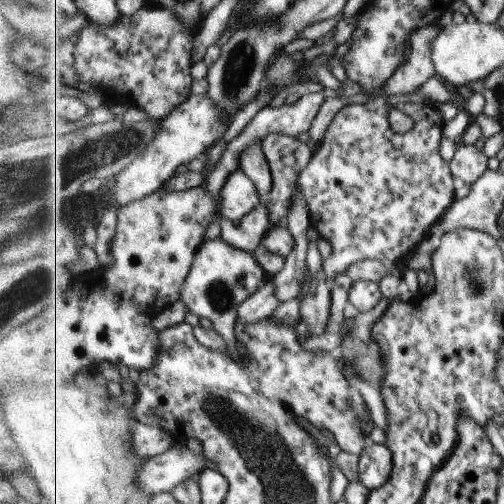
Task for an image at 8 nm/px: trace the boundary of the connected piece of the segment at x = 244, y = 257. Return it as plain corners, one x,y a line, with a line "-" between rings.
219,236
215,240
205,240
201,244
191,266
189,276
185,278
180,300
193,313
210,320
217,332
225,338
228,355
232,360
238,362
240,355
236,348
238,341
236,327
239,321
240,306
252,294
255,294
267,279
264,267
261,266
253,253
235,248

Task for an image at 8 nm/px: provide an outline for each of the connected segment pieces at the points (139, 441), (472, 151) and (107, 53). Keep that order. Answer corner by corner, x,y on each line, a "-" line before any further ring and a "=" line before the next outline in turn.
135,420
133,424
133,452
141,458
154,457
172,448
172,434
157,425
147,425
=
460,143
450,162
455,180
461,179
468,185
475,184
487,172
487,159
480,145
=
148,2
141,12
135,16
123,16
117,26
99,26
95,22
85,21
69,29
66,38
69,45
68,67
63,76
61,89
67,91
84,91
85,94
97,92
104,98
105,104
111,108
117,104
138,107
149,117
168,117
178,106
181,106
189,97
188,89
191,86
191,50
193,38
197,34
187,30
187,24
181,18
161,5

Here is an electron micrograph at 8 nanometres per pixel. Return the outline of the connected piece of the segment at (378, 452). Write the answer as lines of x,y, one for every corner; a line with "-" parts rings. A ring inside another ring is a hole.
369,436
367,448
360,456
360,481
370,490
383,488
392,477
393,452
387,444
377,444

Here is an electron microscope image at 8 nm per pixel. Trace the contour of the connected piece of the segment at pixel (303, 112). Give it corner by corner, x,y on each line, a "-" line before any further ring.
309,93
307,95
303,95
295,104
287,105
281,104
280,107
271,107
266,106
257,114
257,116
253,117
253,122
227,146
227,150
223,152
223,156
221,156
221,160
219,160
219,164
217,164
217,168
209,174
205,179
207,182
204,182
205,190
207,192
211,192
213,196
219,197
221,194
221,190
223,190
223,186
227,184
227,180
229,180
229,176
231,176
231,172
235,172
237,168
241,168
241,154
247,150
247,148
251,148
251,146
255,146
257,142
261,142
264,138
273,134
273,132
277,132
279,134
285,134
287,136
291,136
291,138
295,138
298,142
297,136
301,134
301,132
307,132
313,124
315,118
317,118
317,114
319,110
321,110
321,106
323,102
326,100
326,97
323,96
322,93

